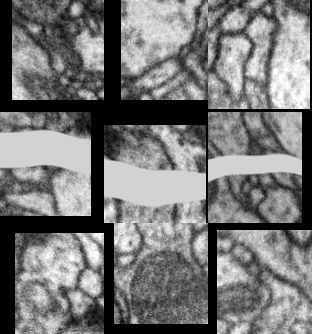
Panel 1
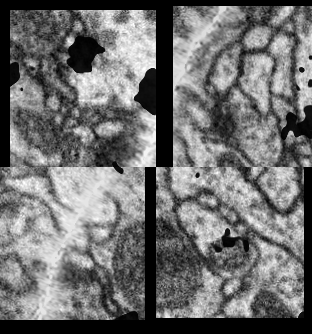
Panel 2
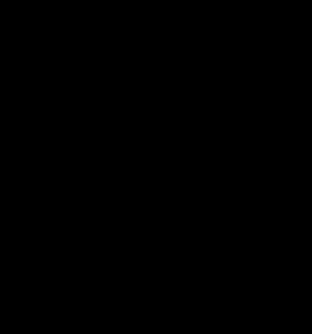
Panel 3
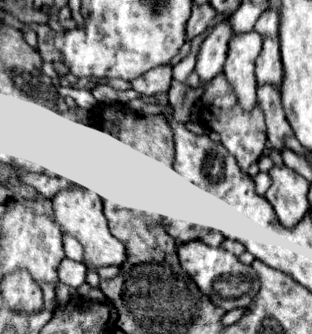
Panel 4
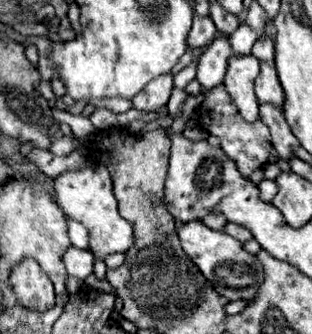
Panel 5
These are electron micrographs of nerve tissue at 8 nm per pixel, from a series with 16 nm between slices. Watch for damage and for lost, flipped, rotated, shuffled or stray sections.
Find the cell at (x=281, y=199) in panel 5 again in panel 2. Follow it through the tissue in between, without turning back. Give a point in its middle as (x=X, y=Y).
(x=281, y=183)

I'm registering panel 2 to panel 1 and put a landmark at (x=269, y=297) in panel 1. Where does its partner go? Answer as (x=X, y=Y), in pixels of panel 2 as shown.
(x=258, y=254)

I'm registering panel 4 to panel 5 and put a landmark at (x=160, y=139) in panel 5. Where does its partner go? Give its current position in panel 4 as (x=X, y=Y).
(x=162, y=124)

